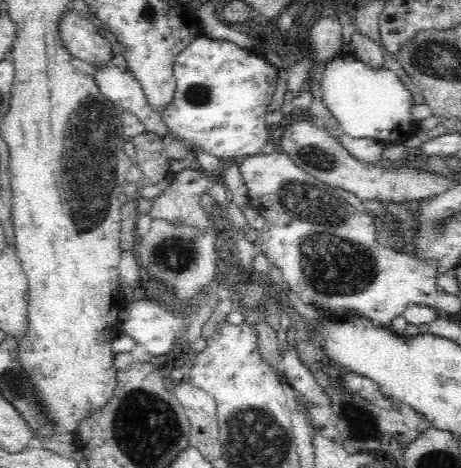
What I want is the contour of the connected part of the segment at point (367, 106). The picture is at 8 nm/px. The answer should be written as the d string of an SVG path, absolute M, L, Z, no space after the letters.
M341 53L325 66L322 75L321 93L323 105L329 109L334 121L345 134L353 138L372 138L390 144L402 143L411 138L418 128L411 117L413 96L395 72L381 67L373 70L357 60L356 53Z

